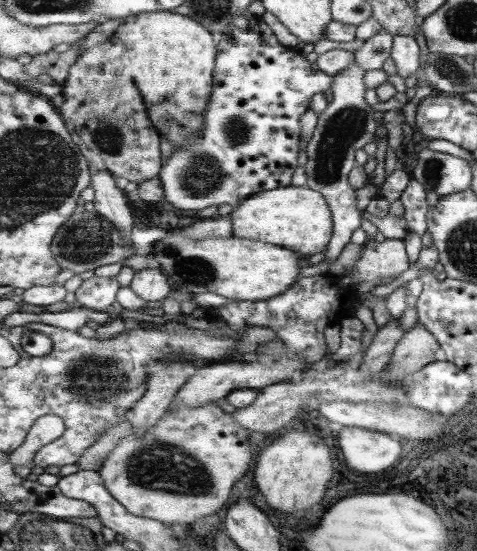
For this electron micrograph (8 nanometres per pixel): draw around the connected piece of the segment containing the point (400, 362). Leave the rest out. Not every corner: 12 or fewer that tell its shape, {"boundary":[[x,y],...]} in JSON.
{"boundary":[[419,322],[396,348],[386,379],[441,360],[441,341]]}

